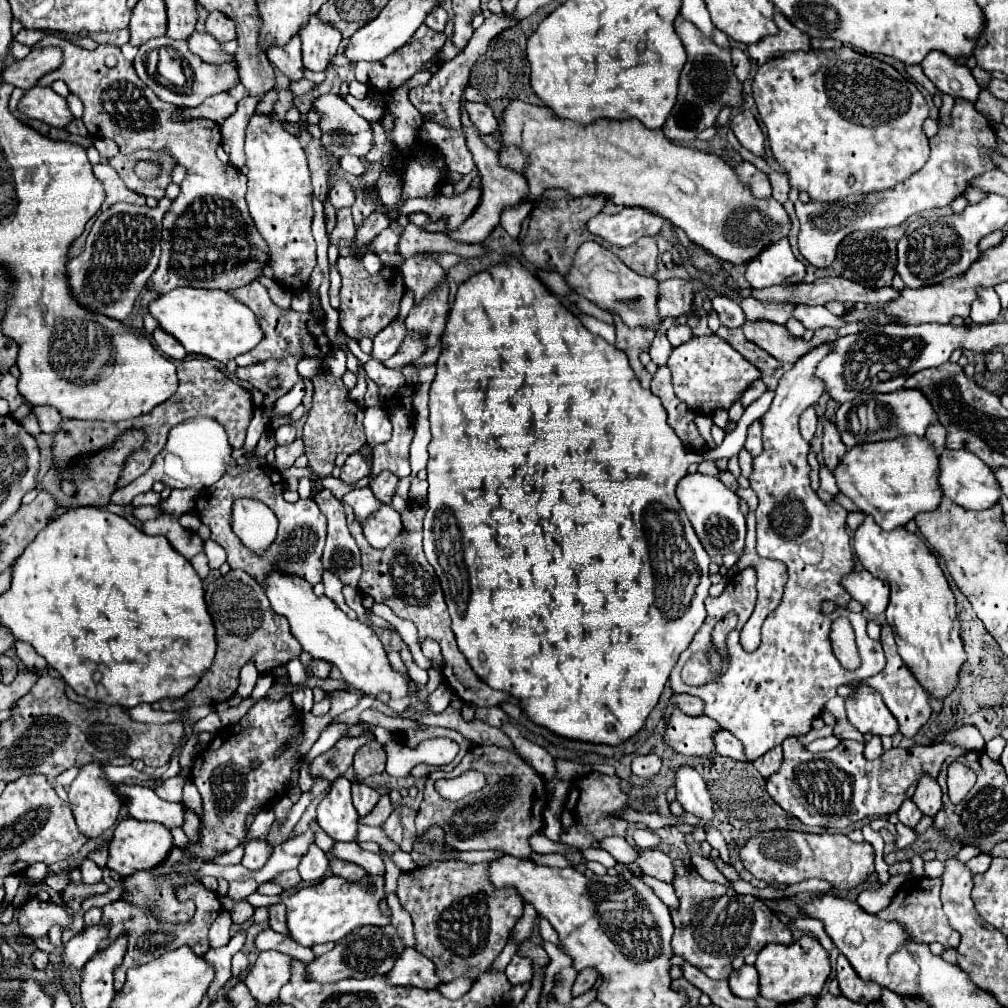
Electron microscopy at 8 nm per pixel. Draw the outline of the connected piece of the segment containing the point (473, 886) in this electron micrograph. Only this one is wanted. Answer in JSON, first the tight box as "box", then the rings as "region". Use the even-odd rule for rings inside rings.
{"box":[397,861,523,981],"region":[[[447,861],[431,863],[429,867],[417,867],[415,871],[401,873],[397,897],[405,911],[409,911],[415,925],[417,951],[437,963],[437,973],[451,981],[461,975],[481,975],[497,959],[507,943],[507,935],[523,915],[523,899],[515,887],[495,887],[489,881],[489,863],[465,863]]]}

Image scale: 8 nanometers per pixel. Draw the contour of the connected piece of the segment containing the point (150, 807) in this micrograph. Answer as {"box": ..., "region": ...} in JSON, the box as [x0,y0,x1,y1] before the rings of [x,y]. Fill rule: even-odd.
{"box":[119,785,185,829],"region":[[[121,785],[119,791],[125,797],[133,819],[161,823],[167,829],[183,827],[185,811],[183,811],[181,803],[163,801],[153,789],[139,787],[139,785]]]}

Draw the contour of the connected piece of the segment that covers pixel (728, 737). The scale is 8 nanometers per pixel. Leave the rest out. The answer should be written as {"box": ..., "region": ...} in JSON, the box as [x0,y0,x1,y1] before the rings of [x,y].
{"box":[715,731,747,761],"region":[[[719,731],[715,743],[717,743],[717,753],[719,755],[735,759],[735,761],[747,761],[745,751],[743,751],[743,743],[737,741],[729,731]]]}

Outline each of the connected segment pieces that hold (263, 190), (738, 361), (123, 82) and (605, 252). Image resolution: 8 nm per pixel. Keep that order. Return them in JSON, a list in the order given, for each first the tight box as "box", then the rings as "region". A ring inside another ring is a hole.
[{"box":[245,113,317,293],"region":[[[253,113],[247,125],[245,137],[245,155],[247,155],[247,205],[255,221],[257,231],[269,243],[271,269],[277,281],[290,289],[291,293],[301,291],[301,282],[307,284],[317,265],[317,245],[311,235],[311,177],[307,167],[307,157],[299,139],[291,135],[283,121],[275,119],[273,113]]]},{"box":[667,335,761,417],"region":[[[717,335],[693,337],[689,343],[673,349],[667,359],[667,367],[671,369],[671,383],[675,387],[675,395],[683,403],[687,403],[691,411],[709,417],[717,409],[729,411],[731,405],[741,399],[745,387],[761,379],[761,371]]]},{"box":[35,35,221,173],"region":[[[55,35],[45,37],[35,47],[45,47],[45,45],[61,47],[63,65],[57,71],[40,79],[37,86],[51,86],[57,79],[65,81],[67,87],[71,89],[71,93],[83,101],[83,105],[85,105],[83,123],[85,123],[85,127],[89,127],[89,133],[93,137],[113,139],[119,145],[121,153],[125,153],[125,155],[131,155],[139,149],[151,149],[151,151],[167,149],[179,165],[185,165],[187,169],[199,169],[197,173],[201,173],[213,165],[215,157],[189,157],[189,155],[215,155],[217,147],[221,145],[219,125],[213,121],[205,121],[205,119],[197,119],[197,121],[189,121],[189,123],[171,121],[171,113],[177,107],[161,101],[137,77],[133,63],[123,57],[119,47],[99,45],[95,51],[87,51],[87,49],[81,49],[81,47],[77,47],[69,41],[63,41]],[[107,55],[117,55],[119,65],[113,69],[105,67],[103,61]]]},{"box":[565,241,659,327],"region":[[[585,241],[575,253],[571,271],[565,275],[569,289],[577,295],[587,297],[605,311],[621,315],[629,327],[659,327],[657,319],[657,281],[653,277],[641,277],[629,267],[625,267],[609,249],[601,247],[595,241]]]}]

